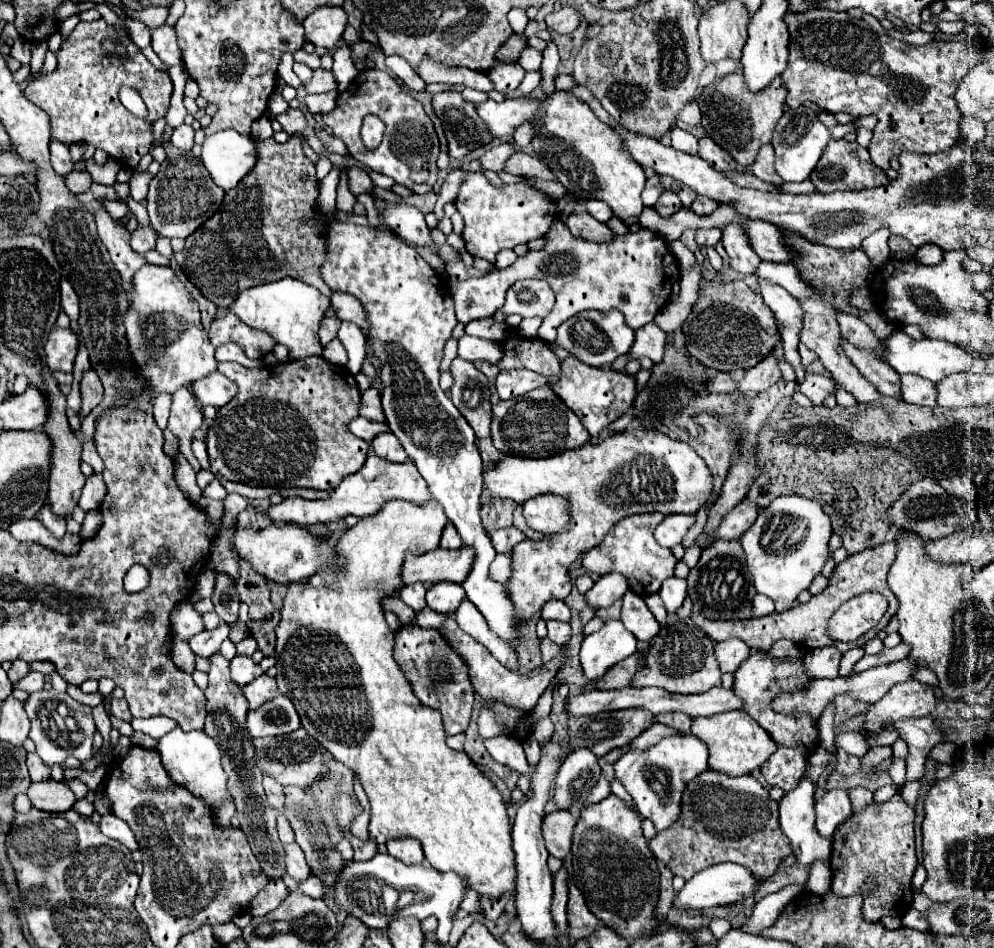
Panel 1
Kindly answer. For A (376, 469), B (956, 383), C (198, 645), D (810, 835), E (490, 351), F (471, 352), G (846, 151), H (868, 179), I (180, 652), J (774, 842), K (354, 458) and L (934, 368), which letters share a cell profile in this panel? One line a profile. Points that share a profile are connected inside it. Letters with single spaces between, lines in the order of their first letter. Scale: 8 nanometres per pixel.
A
B
C
D
E F
G H
I
J
K
L

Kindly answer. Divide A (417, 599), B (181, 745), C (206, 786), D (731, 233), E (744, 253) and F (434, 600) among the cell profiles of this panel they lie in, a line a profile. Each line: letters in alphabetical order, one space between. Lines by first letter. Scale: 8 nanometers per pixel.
A
B C
D E
F

